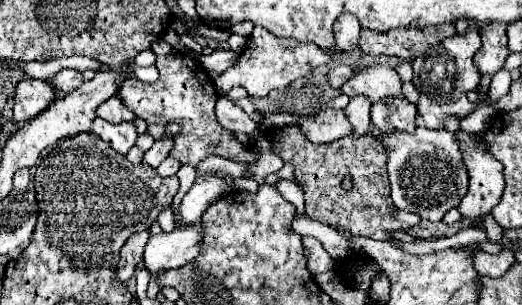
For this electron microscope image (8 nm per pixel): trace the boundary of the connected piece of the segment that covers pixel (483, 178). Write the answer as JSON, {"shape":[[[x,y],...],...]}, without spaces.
{"shape":[[[459,131],[457,139],[461,143],[463,159],[469,169],[469,191],[459,203],[461,219],[483,221],[485,215],[491,215],[491,209],[501,201],[505,181],[503,167],[491,157],[491,153],[479,153],[479,149],[463,149],[469,145],[469,133]]]}

